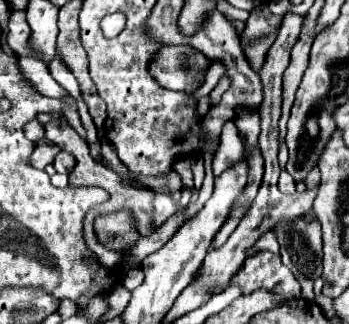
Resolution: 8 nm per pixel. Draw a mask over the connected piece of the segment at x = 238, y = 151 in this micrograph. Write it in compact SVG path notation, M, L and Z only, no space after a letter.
M224 121L220 145L216 149L214 163L212 163L214 175L220 175L228 167L232 167L240 157L242 157L242 139L238 135L238 129L234 127L234 121Z

